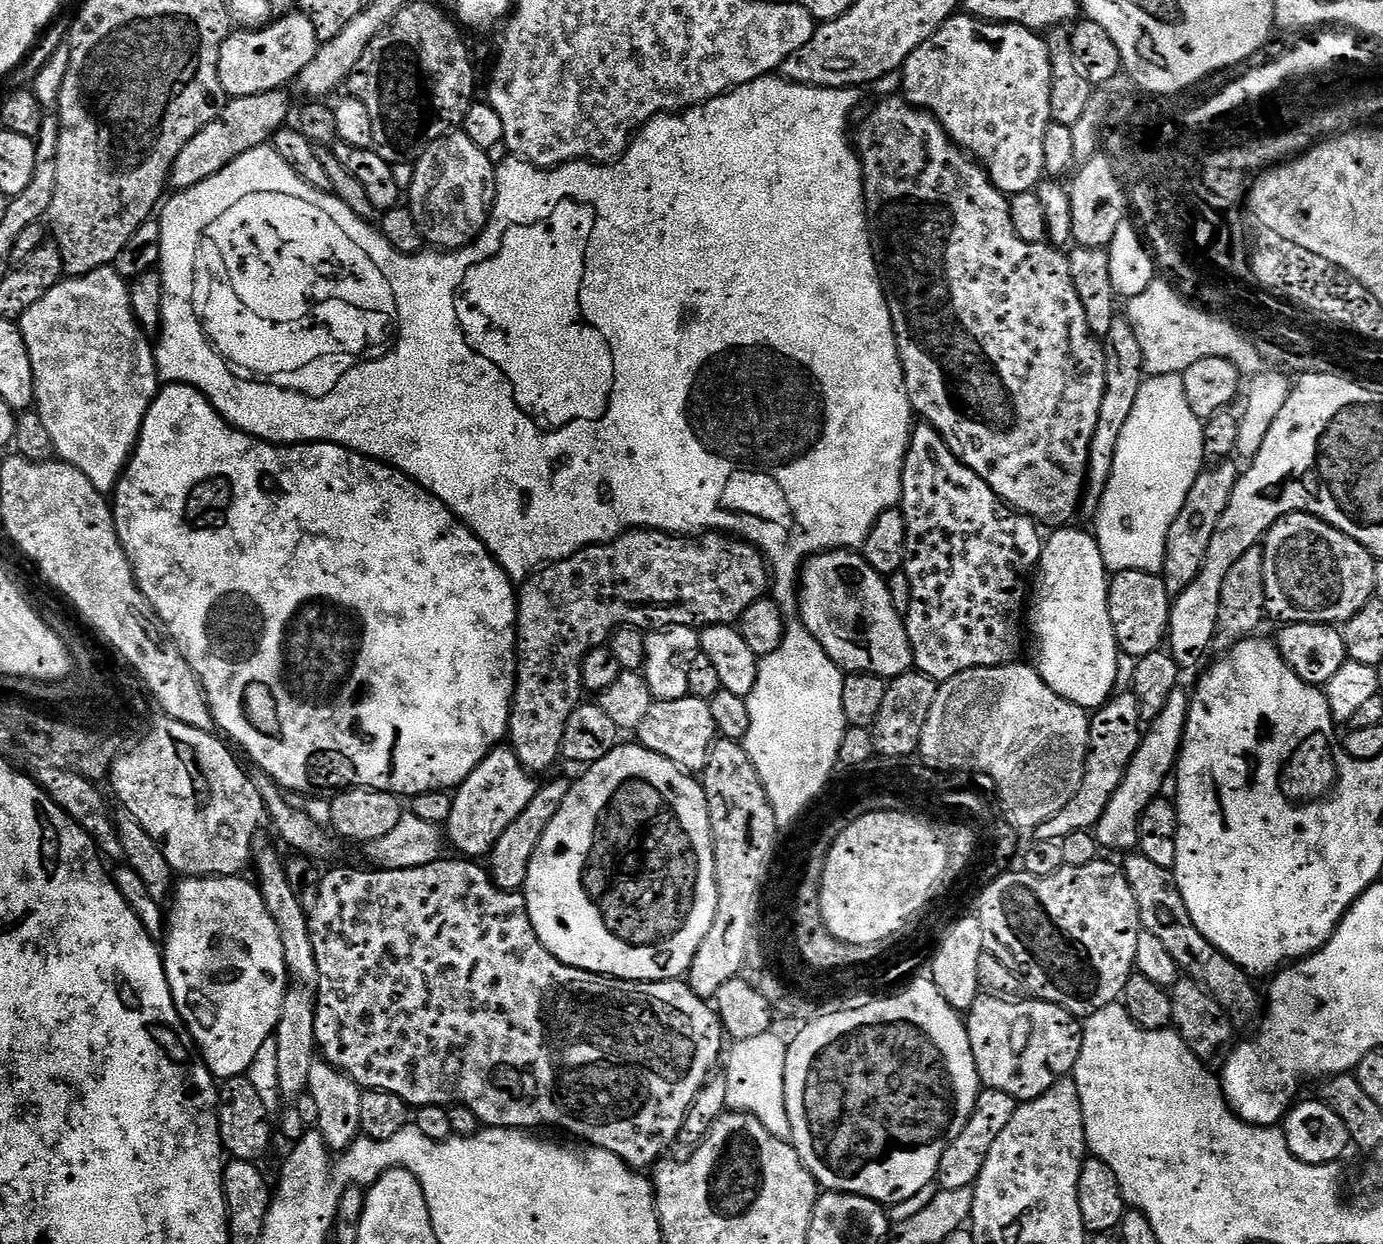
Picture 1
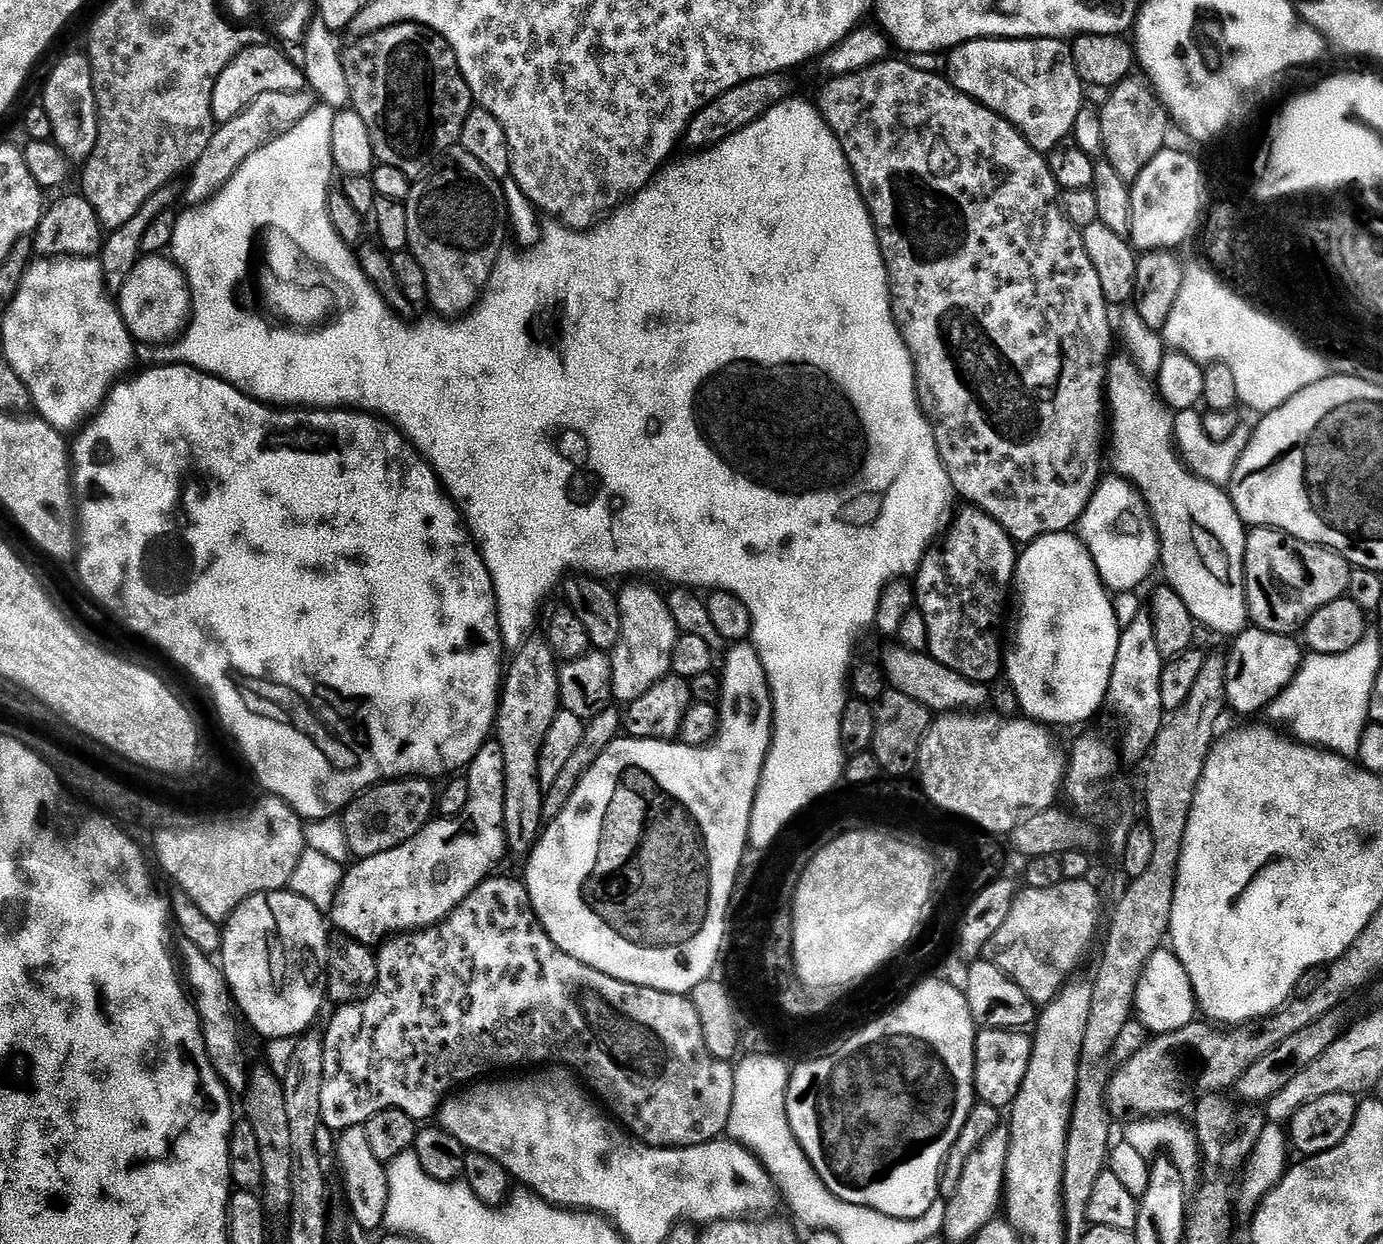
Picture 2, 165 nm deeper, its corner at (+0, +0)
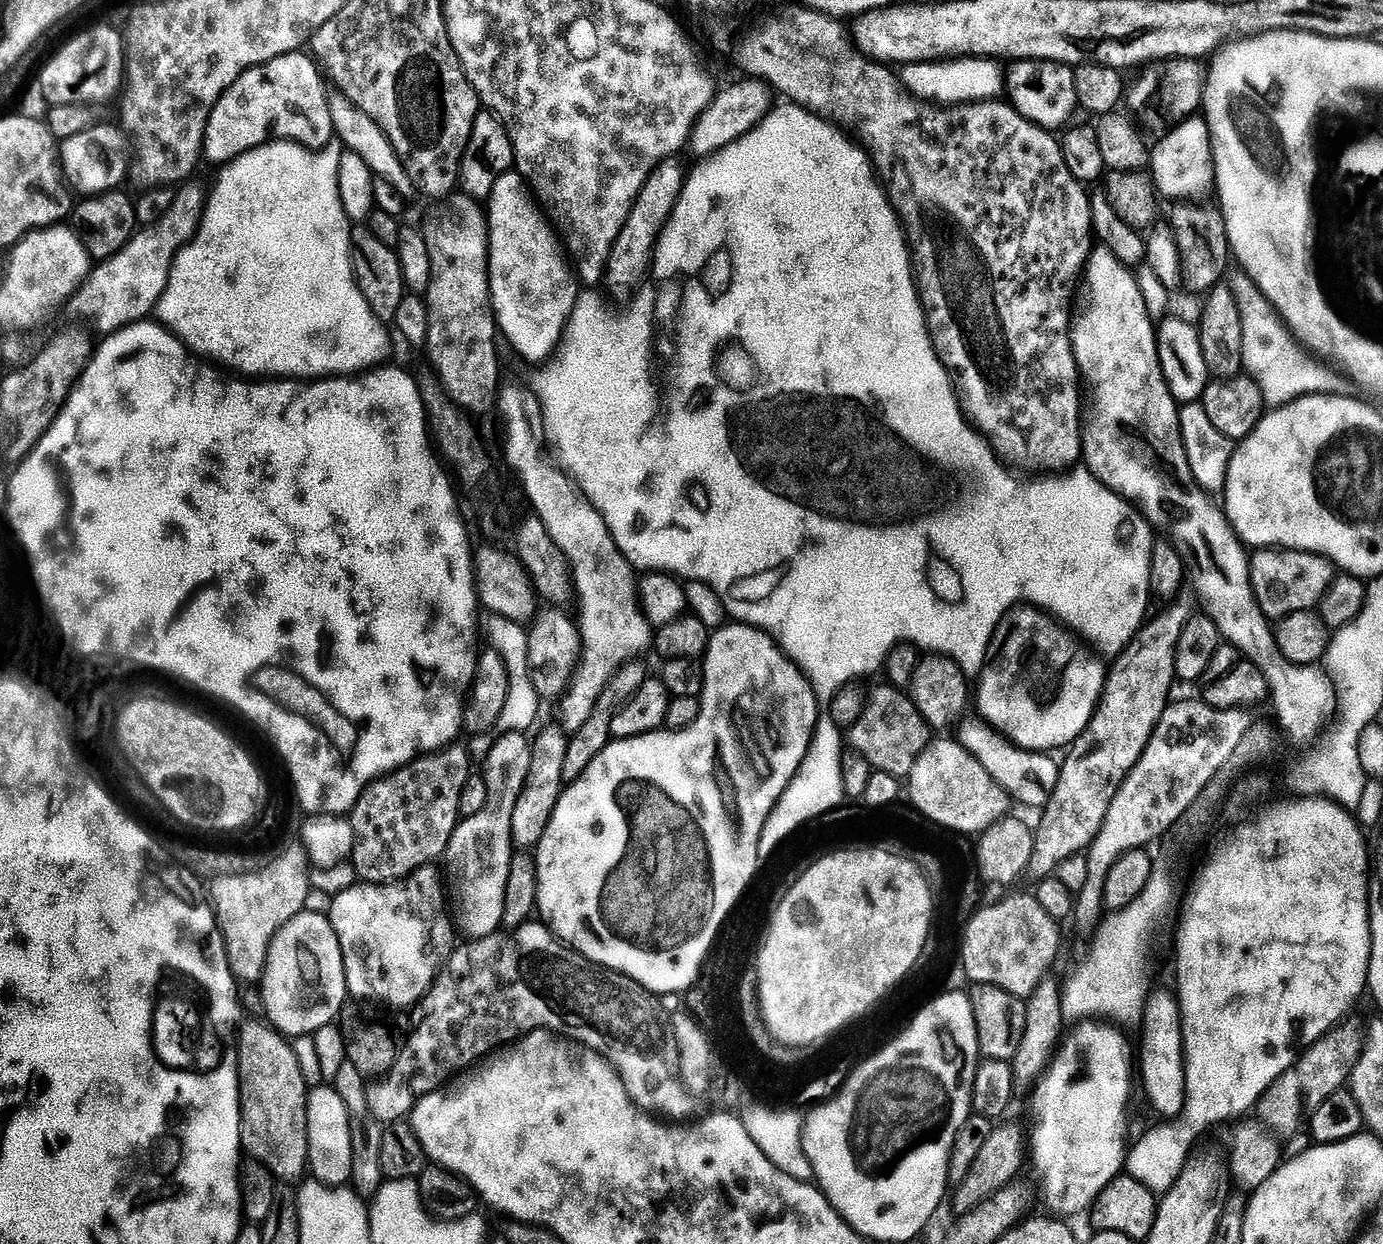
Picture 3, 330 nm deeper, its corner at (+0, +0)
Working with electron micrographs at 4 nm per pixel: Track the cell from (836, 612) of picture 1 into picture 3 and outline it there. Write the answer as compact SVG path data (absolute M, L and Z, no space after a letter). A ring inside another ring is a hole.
M983 718L966 719L961 719L958 724L960 745L984 767L986 774L990 774L990 778L994 778L994 782L998 782L1000 788L1008 793L1015 803L1043 808L1060 777L1060 764L1052 761L1051 755L1020 748Z

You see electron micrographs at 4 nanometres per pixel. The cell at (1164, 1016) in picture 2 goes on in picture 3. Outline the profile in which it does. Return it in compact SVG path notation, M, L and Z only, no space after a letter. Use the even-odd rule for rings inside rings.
M1152 990L1148 995L1148 1000L1145 1002L1143 1025L1138 1032L1138 1038L1140 1038L1140 1068L1138 1064L1138 1076L1144 1079L1144 1092L1148 1095L1148 1100L1152 1103L1154 1111L1160 1115L1160 1118L1175 1118L1179 1116L1180 1112L1184 1108L1184 1087L1186 1086L1186 1078L1184 1077L1184 1022L1180 1019L1180 1001L1175 991L1169 990L1169 992L1158 992L1158 990Z

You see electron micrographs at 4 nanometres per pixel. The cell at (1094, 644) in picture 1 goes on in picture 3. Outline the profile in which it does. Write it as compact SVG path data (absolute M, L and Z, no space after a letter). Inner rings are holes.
M1017 606L1011 612L1006 613L1002 622L997 626L996 633L992 635L992 645L988 648L988 658L984 662L984 671L978 677L980 689L975 689L974 704L980 707L979 715L991 724L996 731L1007 736L1012 743L1020 748L1027 748L1029 752L1051 753L1051 748L1063 749L1071 745L1073 740L1077 740L1088 728L1088 723L1092 721L1092 715L1096 713L1096 705L1100 702L1100 696L1104 693L1104 681L1106 679L1106 664L1092 657L1093 649L1076 632L1069 630L1057 617L1041 610L1035 606Z

